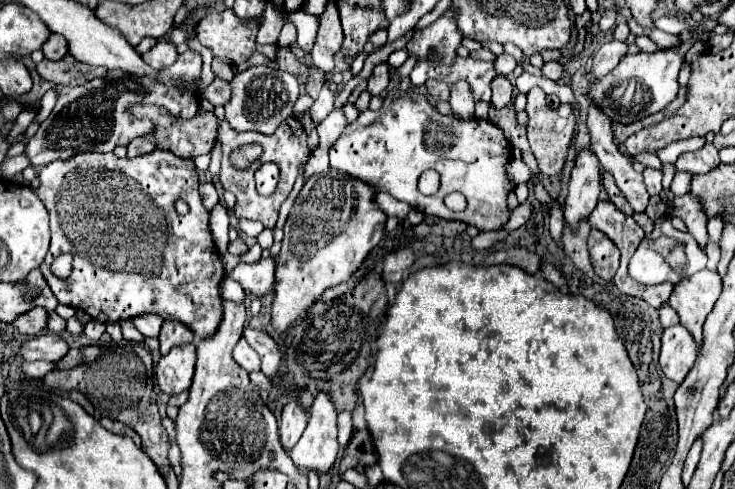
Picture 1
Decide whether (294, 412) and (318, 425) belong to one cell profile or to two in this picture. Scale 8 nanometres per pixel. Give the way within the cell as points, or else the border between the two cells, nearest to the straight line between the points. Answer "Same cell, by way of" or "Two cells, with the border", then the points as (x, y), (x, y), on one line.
Two cells, with the border (288, 452), (290, 452), (298, 444), (300, 437), (303, 435), (303, 432), (305, 431), (305, 428), (308, 426), (309, 410)

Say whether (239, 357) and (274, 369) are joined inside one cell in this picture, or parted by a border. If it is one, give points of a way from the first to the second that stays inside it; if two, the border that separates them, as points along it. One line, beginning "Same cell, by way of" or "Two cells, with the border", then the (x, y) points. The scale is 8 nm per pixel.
Two cells, with the border (243, 336), (252, 346), (252, 349), (260, 356), (261, 371)

